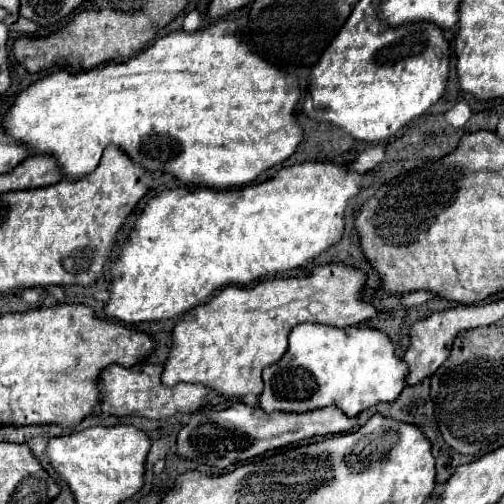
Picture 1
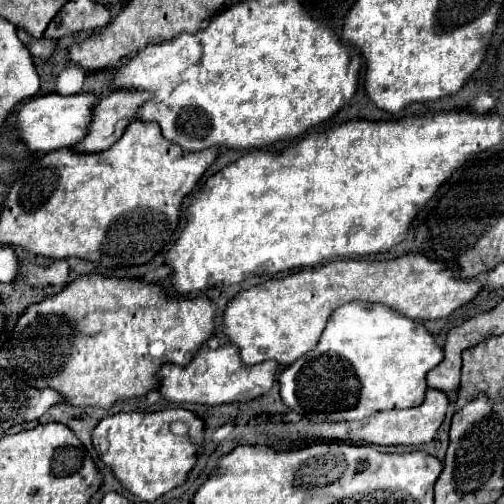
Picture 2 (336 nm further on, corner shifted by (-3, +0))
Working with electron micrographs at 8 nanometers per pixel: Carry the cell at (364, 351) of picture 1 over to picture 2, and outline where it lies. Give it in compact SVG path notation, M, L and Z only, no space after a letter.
M349 302L337 308L321 336L321 342L309 354L301 356L279 376L283 402L299 412L309 422L343 422L343 420L363 420L381 410L413 408L425 400L427 372L433 370L443 360L443 348L435 342L427 328L403 316L401 312L367 302Z

